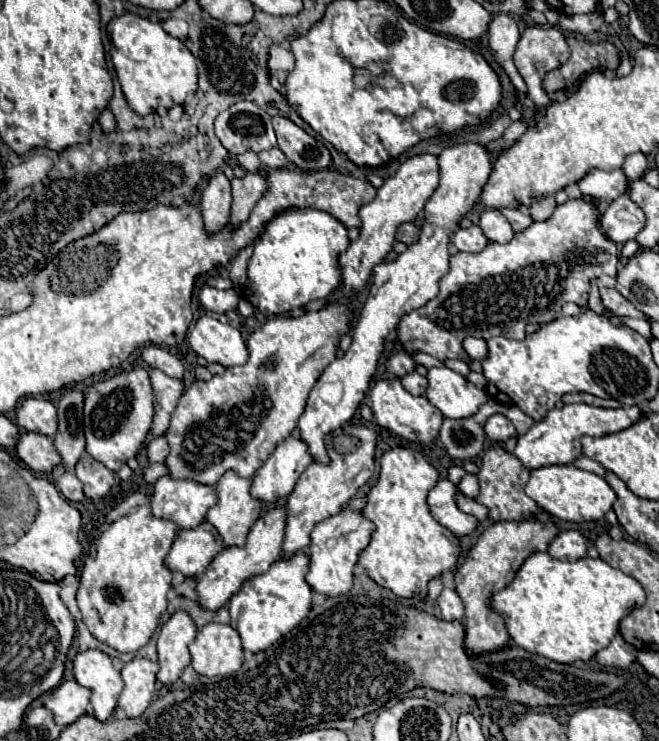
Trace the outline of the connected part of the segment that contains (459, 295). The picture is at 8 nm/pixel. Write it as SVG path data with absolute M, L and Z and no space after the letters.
M577 197L577 199L569 199L567 203L563 205L557 205L555 213L547 219L547 221L533 221L525 231L519 231L515 233L515 237L501 245L501 243L495 243L491 241L481 253L457 253L449 259L449 273L439 281L439 295L435 299L431 299L427 305L411 311L409 315L405 315L397 327L397 335L399 335L399 341L403 343L403 347L409 351L409 353L415 353L415 351L423 351L423 353L429 353L433 357L437 357L439 361L445 361L445 359L463 359L467 361L467 353L463 351L461 343L465 337L479 337L479 339L489 339L489 337L495 337L495 335L505 335L505 337L511 337L511 339L523 339L525 337L525 325L527 323L547 323L547 321L553 321L557 317L561 317L561 307L569 301L577 303L579 307L587 307L587 295L591 291L591 279L597 279L601 275L609 275L609 277L615 277L617 275L617 263L619 263L619 251L617 251L617 245L613 241L609 241L601 231L599 231L599 225L597 225L597 207L595 207L595 201L591 197Z

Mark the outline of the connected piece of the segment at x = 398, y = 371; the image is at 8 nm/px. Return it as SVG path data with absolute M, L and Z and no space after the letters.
M407 351L393 353L385 361L385 371L391 373L391 375L395 375L395 377L403 377L403 375L407 375L413 369L415 369L415 361L413 361L413 357Z

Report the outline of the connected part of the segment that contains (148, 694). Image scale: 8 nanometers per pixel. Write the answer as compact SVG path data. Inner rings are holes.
M131 659L121 669L125 689L119 695L119 707L127 717L139 717L155 697L155 675L159 665L149 659Z

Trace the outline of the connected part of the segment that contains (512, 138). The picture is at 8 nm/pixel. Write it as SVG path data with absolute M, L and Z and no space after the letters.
M515 121L515 123L511 123L511 127L505 131L505 135L503 135L499 141L487 143L487 149L493 151L493 149L505 149L505 147L513 145L513 143L527 131L527 127L529 127L527 121Z

